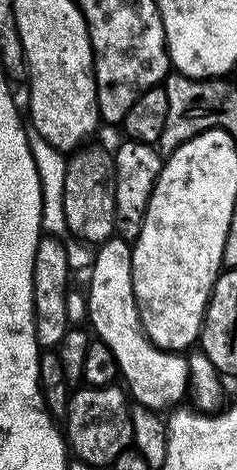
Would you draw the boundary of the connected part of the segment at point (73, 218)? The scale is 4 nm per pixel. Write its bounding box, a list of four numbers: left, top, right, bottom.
[64,145,115,245]

